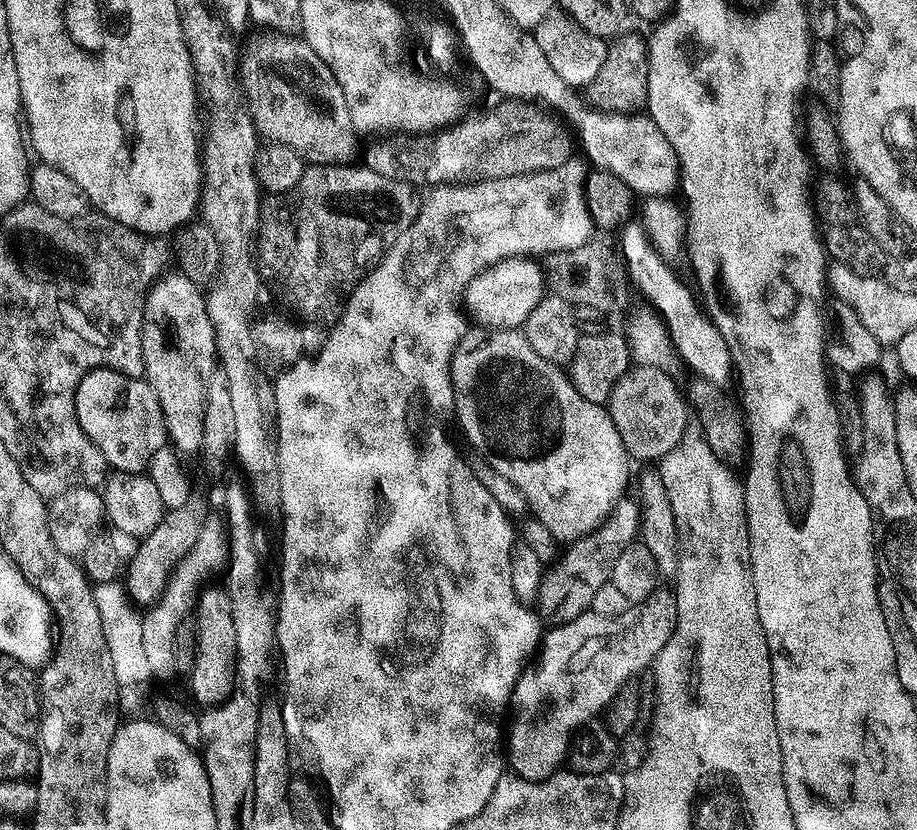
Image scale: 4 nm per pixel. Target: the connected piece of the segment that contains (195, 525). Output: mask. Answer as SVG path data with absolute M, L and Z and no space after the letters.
M197 481L188 495L186 505L169 509L151 534L139 541L140 546L131 558L129 566L127 563L124 574L125 591L135 603L142 602L144 606L153 603L163 592L175 565L182 561L196 544L211 513L207 487L209 488L209 485L205 481Z

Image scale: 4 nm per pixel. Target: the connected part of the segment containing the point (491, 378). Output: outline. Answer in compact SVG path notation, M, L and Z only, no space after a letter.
M476 326L473 329L473 332L472 329L465 331L452 355L452 399L454 409L456 408L456 416L460 419L460 428L464 431L465 438L476 447L475 455L492 466L502 478L508 478L521 491L531 515L540 520L542 526L546 526L546 530L550 530L550 534L558 542L581 540L584 536L591 535L596 529L604 527L615 512L617 505L625 499L624 487L628 484L628 464L630 465L628 451L624 448L620 432L614 426L607 407L582 398L582 394L574 390L572 381L567 375L557 365L542 358L542 354L538 354L534 346L530 346L523 331L511 328L489 330L483 326Z

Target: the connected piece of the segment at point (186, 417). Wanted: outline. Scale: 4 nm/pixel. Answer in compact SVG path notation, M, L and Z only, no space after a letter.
M176 270L161 275L144 297L140 337L144 376L164 412L167 439L182 450L199 449L208 383L218 364L214 326L210 322L208 301L201 285L190 282L190 278Z

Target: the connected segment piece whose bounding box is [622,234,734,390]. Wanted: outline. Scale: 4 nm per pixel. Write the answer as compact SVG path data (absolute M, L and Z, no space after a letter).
M623 234L622 242L624 242L622 259L631 283L635 287L636 284L640 287L650 302L648 304L667 322L668 331L679 357L683 362L685 360L708 383L708 386L716 390L723 389L725 387L723 384L731 376L733 379L734 365L730 350L726 346L726 338L722 338L722 334L712 322L712 317L701 307L697 297L696 300L692 297L687 286L672 273L671 266L666 264L662 257L640 248L641 237Z

